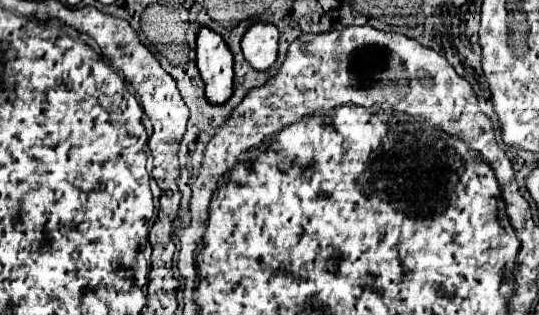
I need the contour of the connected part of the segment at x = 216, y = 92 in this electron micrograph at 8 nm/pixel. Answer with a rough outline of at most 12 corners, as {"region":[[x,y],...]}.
{"region":[[207,26],[197,32],[205,96],[223,104],[233,92],[233,54]]}

